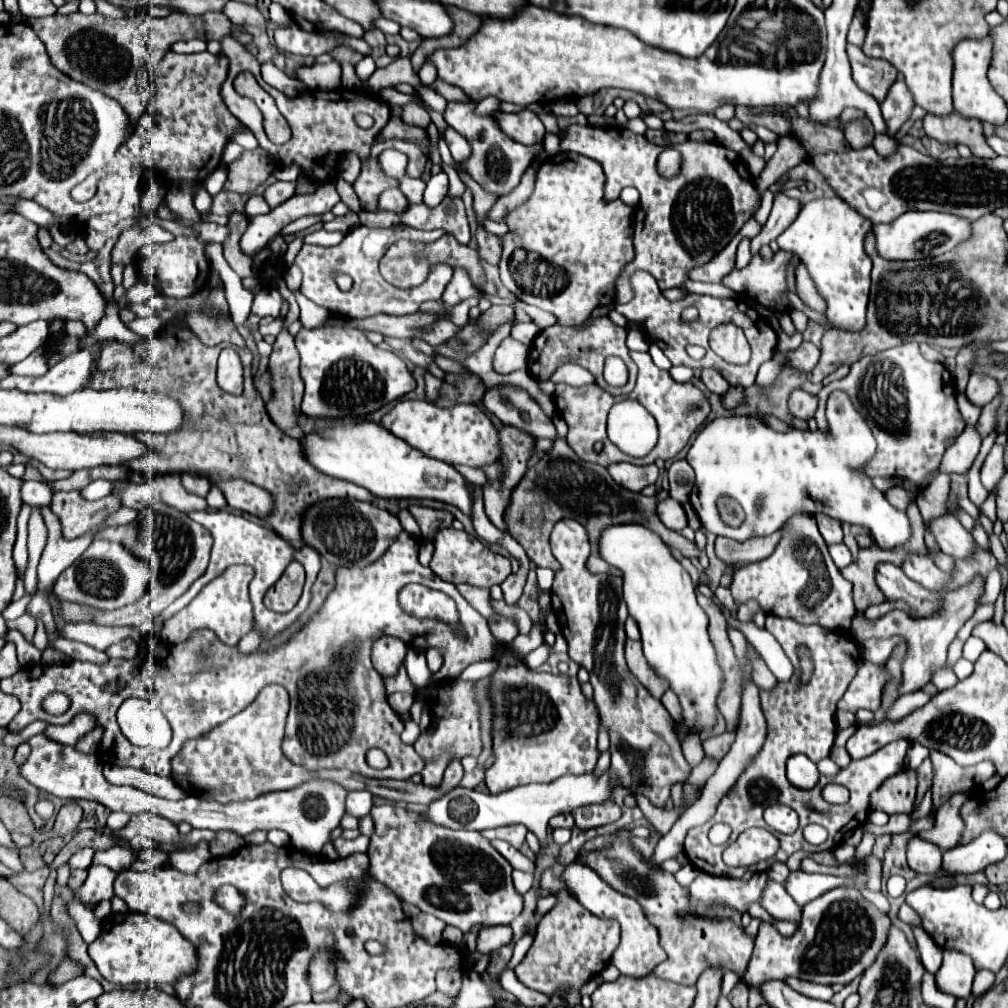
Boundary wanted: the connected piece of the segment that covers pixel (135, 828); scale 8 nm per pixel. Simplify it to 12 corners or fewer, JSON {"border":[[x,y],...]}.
{"border":[[150,812],[112,832],[134,850],[162,842],[210,840],[208,830],[180,836],[178,826]]}

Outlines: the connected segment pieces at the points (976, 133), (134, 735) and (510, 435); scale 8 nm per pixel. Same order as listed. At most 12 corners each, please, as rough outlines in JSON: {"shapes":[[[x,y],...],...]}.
{"shapes":[[[956,110],[926,114],[924,132],[940,142],[966,144],[974,156],[992,158],[980,120]],[[128,698],[118,724],[136,746],[166,748],[172,740],[168,722],[152,722],[136,710],[140,698]],[[500,428],[504,460],[484,468],[484,510],[508,532],[506,510],[534,440]]]}

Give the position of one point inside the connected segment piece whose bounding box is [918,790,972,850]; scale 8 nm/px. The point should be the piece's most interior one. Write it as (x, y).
(948, 825)

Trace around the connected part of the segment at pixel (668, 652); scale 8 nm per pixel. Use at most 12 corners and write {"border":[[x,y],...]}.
{"border":[[638,524],[608,528],[682,742],[718,724],[724,672],[688,572]]}

